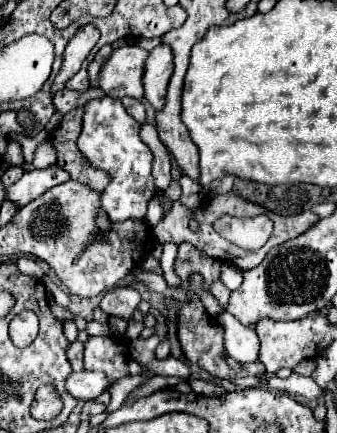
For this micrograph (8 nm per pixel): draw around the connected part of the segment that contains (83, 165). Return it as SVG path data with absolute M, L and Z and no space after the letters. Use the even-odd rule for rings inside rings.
M75 107L71 109L63 123L59 125L59 129L53 133L51 143L57 149L57 157L59 157L59 165L71 173L71 179L77 179L81 183L89 183L91 189L95 191L103 191L109 185L109 173L105 171L97 171L87 159L85 155L79 153L77 147L77 139L81 135L81 119L85 115L85 107Z

